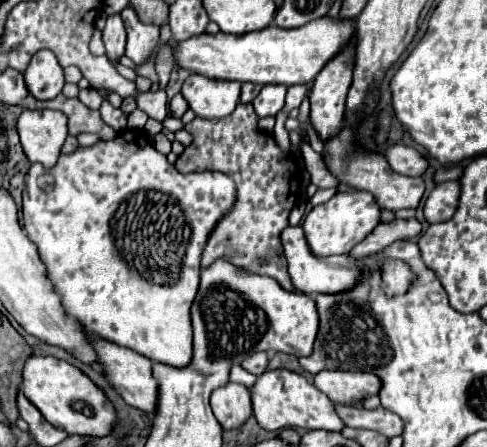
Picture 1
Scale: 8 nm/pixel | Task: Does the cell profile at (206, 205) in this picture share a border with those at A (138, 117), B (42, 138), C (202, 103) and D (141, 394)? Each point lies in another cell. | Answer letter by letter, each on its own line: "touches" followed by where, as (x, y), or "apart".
A: touches (135, 130)
B: touches (44, 165)
C: apart
D: touches (122, 345)

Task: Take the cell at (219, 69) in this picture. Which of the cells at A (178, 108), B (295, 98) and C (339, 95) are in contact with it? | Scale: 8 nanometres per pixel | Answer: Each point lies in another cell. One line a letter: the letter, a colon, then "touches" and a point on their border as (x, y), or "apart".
A: apart
B: touches (298, 84)
C: touches (328, 61)

